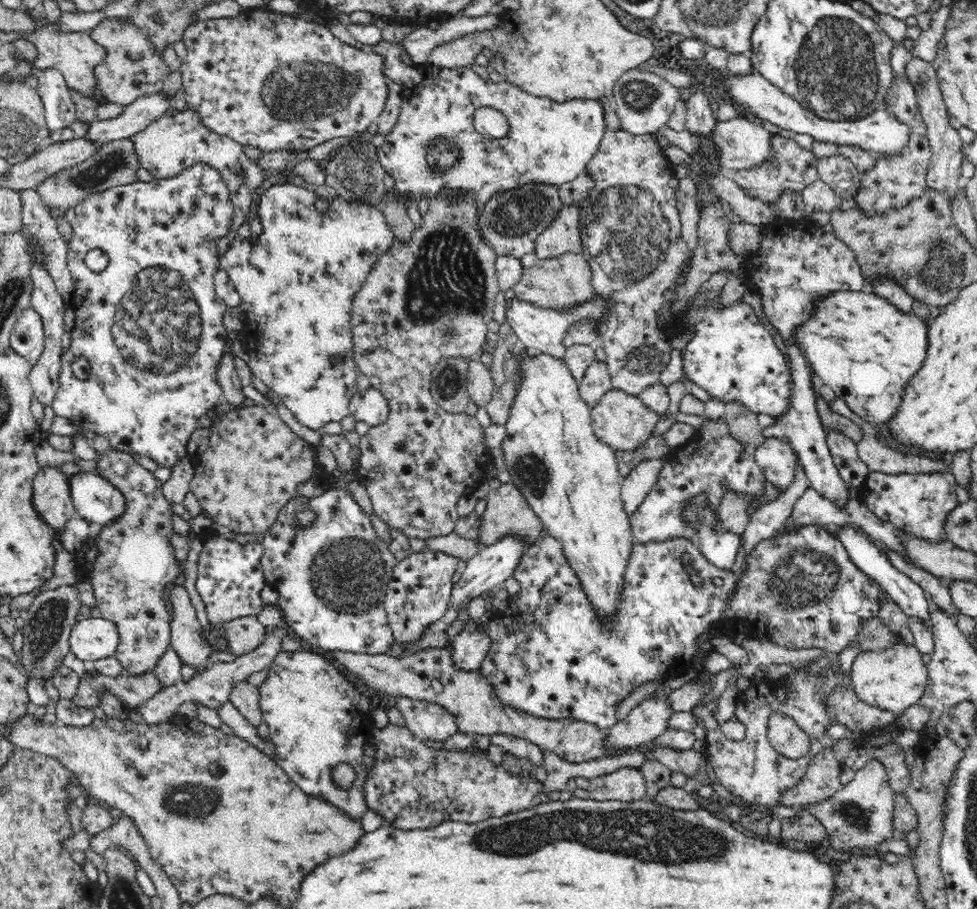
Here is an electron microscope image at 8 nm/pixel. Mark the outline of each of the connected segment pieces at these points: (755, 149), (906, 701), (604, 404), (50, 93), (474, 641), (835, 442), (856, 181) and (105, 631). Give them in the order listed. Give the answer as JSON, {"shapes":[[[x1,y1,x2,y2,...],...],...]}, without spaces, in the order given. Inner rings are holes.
{"shapes":[[[743,115,736,116,726,122,718,120,711,142,715,146,719,146,719,164,728,170,754,170,760,166,768,166,775,160,773,143,774,137,768,130,762,127,760,122,744,117]],[[904,642,882,652,860,652,850,671,852,691,862,702,888,710,899,718,921,699,929,684,921,654,915,646]],[[610,389,601,401,591,408,591,421,596,437,609,448,628,453,641,448,654,436,653,431,661,415,650,410,638,396,626,394,622,390]],[[54,68,34,69,31,72,38,82,36,91,45,106,45,121,49,132,69,128,76,118,76,107,70,98,71,89,63,74]],[[477,627,473,631,469,628,458,631,452,644,450,650,454,665,466,672,480,669,492,646,489,633,482,627]],[[826,429,828,447,842,480,852,487,860,487,870,470,857,454,856,442,839,430]],[[841,154,819,158,817,174,819,180,830,185,832,191,842,199,853,198,861,184,862,172]],[[78,619,69,638,69,650,78,660,98,661,115,656,118,647,118,631,110,619]]]}

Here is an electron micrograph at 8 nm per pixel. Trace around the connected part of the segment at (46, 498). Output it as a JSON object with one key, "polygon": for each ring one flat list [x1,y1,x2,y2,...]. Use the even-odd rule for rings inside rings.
{"polygon":[[41,467,37,472,33,480,32,502,40,518,58,533,66,522,77,517,68,476,58,467]]}

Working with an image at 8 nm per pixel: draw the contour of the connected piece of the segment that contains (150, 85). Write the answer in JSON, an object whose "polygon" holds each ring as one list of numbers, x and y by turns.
{"polygon":[[104,16,89,32,92,40,106,49,106,56,94,66,96,95,102,95,105,102,128,106,141,96,163,90,171,69,166,65,162,53,157,52,150,39,128,17]]}

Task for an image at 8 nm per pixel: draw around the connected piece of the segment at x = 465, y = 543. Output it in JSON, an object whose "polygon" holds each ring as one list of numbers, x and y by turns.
{"polygon":[[446,534,426,540,430,551,446,553,458,559,458,562,467,563,475,554,479,553,478,541,471,535,460,537,456,534]]}

